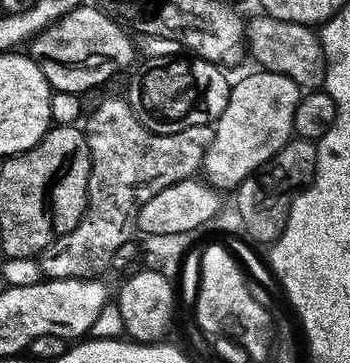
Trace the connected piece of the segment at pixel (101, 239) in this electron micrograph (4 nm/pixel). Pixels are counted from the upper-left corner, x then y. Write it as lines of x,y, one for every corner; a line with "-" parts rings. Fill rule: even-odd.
121,96
110,97
107,101
102,101
94,110
89,113
85,118
86,125
84,124
84,132
86,134
86,142
90,148
90,178
88,179
88,195
86,196
86,210
80,219
80,223
76,223
76,227
72,227
72,231
68,231
64,235
60,235
60,239
56,239
52,244
47,247
42,254
40,254
40,264
42,266
43,274
47,278
54,278
56,280
66,280
69,277
87,277
97,278
107,272
110,260
112,259
112,251
116,251
123,243
128,243
138,229
138,213
144,207
144,203
148,203
148,199
152,195
160,195
160,191
164,187
168,187
172,183
180,183
184,179
195,176
203,168
206,152
208,147
214,139
213,124
201,125
200,127
188,127
179,133
153,133
148,127
144,127
140,123
140,119
136,119
136,115
132,111
129,101
123,99

